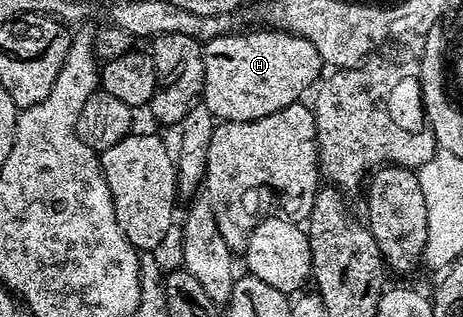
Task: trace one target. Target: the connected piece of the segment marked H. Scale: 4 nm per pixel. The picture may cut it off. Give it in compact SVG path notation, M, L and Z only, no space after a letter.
M272 27L264 28L257 29L254 33L234 31L225 37L216 37L204 42L205 88L203 90L203 104L218 122L263 119L264 116L271 115L273 112L295 104L304 98L304 93L309 88L310 92L322 76L323 62L319 51L315 51L315 47L311 47L311 43L307 43L307 39Z

